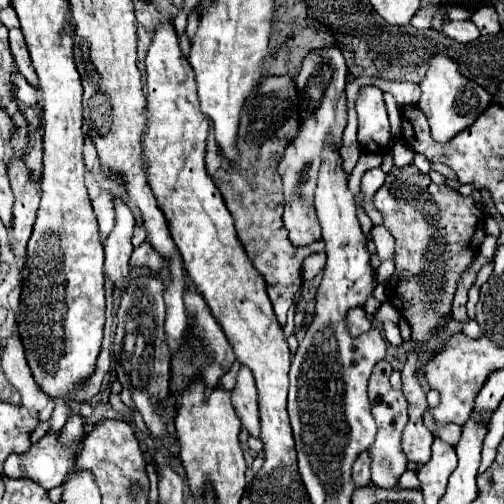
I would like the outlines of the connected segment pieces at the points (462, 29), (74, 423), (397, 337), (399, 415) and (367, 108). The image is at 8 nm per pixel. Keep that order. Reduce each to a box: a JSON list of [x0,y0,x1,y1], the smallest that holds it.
[[443,21,479,43],[61,405,85,443],[383,322,403,347],[369,361,409,489],[355,85,389,153]]

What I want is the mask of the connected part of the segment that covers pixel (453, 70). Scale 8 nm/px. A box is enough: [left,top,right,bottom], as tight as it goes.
[419,53,491,143]

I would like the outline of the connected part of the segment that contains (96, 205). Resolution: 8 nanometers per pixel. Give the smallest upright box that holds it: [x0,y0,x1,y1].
[93,191,115,233]

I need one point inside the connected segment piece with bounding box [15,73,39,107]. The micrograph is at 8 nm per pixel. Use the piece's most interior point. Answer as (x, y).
(26, 93)

